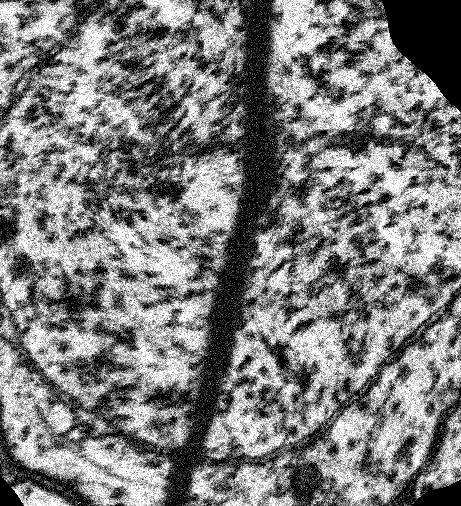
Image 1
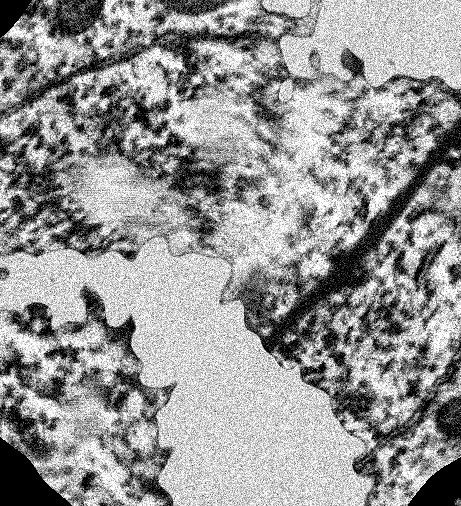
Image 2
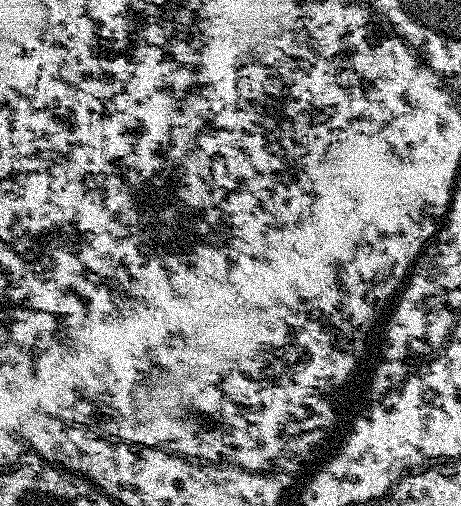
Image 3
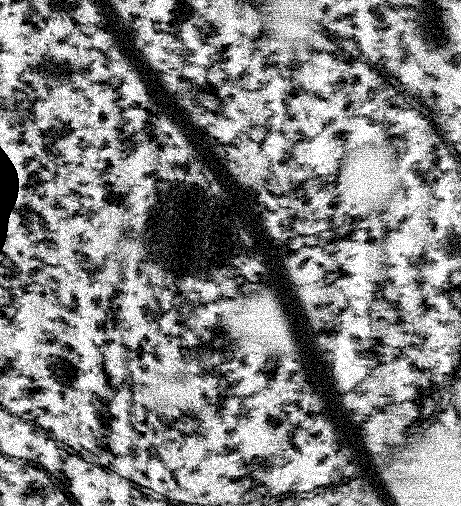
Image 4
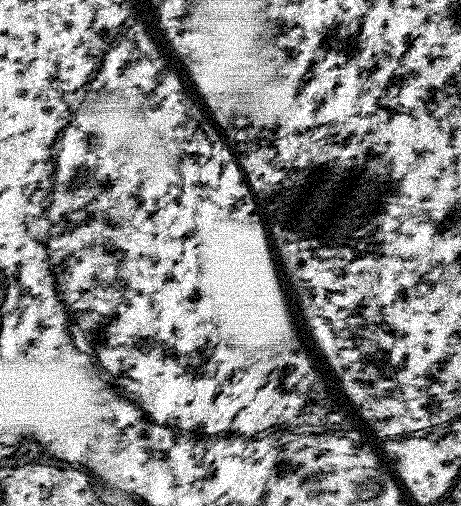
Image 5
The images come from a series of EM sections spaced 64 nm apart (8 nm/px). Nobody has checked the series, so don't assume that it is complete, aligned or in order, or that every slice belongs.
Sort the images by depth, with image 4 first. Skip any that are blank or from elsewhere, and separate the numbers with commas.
4, 5, 1, 2, 3

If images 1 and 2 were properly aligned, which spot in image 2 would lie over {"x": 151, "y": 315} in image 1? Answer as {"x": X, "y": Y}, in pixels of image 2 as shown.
{"x": 392, "y": 181}

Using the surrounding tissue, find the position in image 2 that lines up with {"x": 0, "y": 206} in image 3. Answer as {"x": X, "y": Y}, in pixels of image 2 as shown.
{"x": 99, "y": 470}

